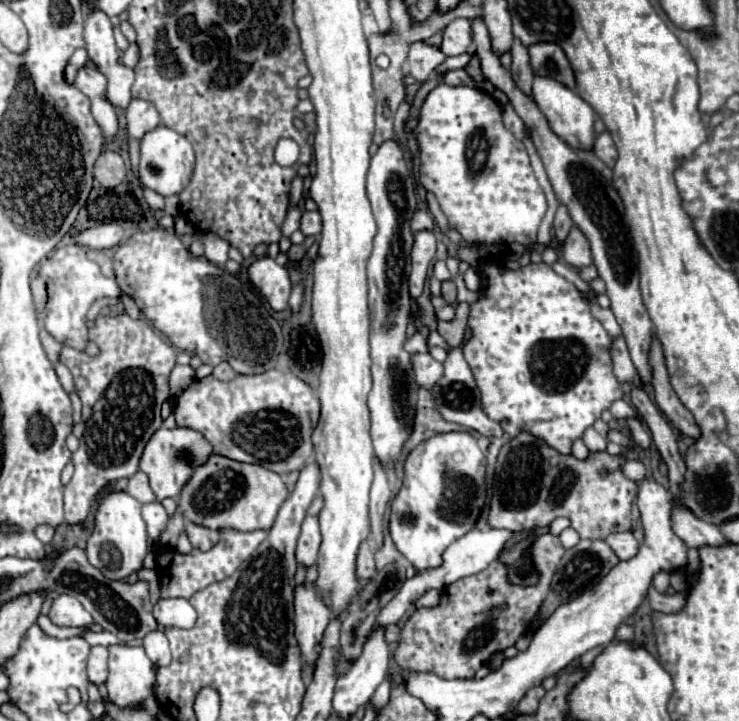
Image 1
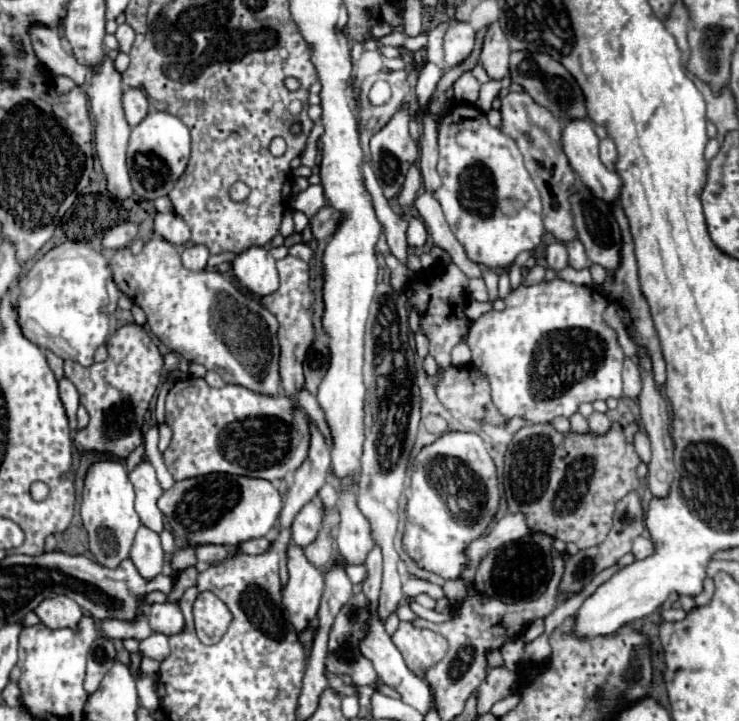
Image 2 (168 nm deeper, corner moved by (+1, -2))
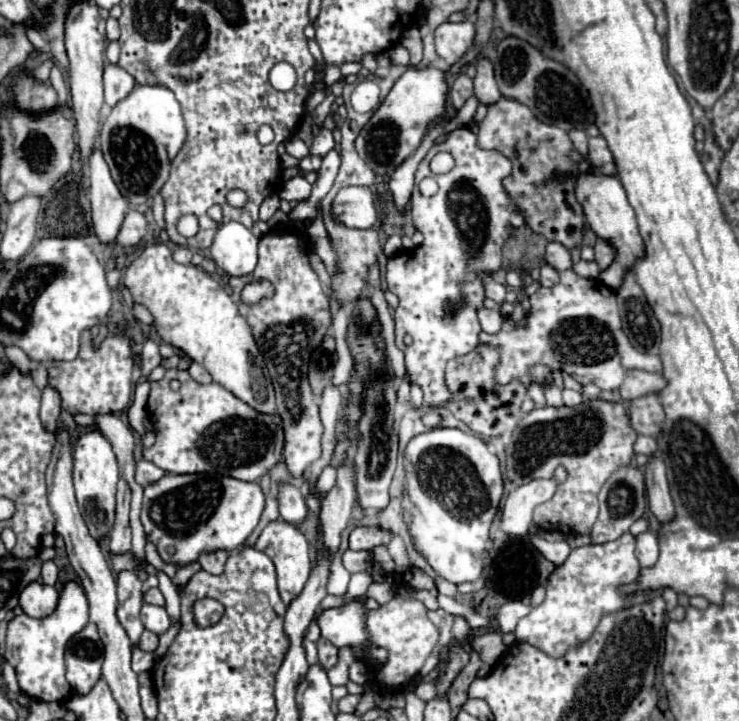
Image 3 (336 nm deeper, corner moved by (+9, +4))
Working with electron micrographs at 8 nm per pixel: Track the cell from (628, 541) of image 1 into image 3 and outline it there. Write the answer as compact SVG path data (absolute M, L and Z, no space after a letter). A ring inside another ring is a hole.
M649 531L637 535L637 549L635 549L635 555L641 563L641 567L651 567L655 565L657 557L659 557L659 543L657 543L657 537Z

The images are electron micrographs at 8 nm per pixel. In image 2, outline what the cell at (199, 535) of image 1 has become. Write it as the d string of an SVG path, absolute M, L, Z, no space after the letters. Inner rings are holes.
M199 545L195 549L195 555L199 563L219 563L227 557L227 547L225 545Z

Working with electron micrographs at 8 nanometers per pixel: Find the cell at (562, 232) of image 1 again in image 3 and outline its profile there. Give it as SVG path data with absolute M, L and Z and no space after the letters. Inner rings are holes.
M541 263L541 279L539 279L541 287L551 287L557 281L559 281L559 273L553 267L549 267L547 263Z

